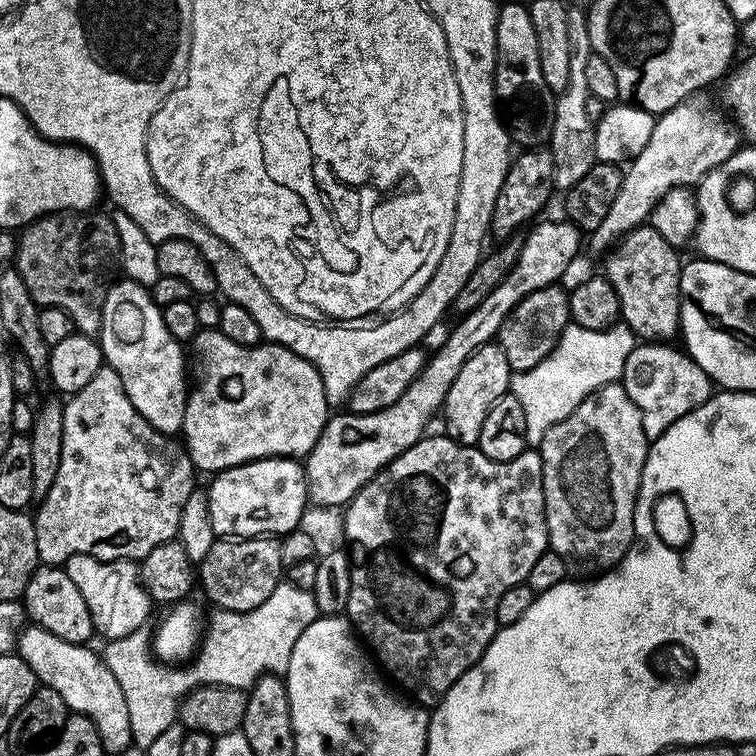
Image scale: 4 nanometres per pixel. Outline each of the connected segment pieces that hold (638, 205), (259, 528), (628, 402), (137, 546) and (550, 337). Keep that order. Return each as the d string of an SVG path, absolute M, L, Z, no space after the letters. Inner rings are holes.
M689 98L668 112L659 113L650 140L643 147L642 152L627 165L622 190L618 190L618 198L614 198L614 206L610 206L602 226L598 226L598 230L590 233L594 251L607 253L620 237L625 236L630 230L641 227L651 217L654 206L667 192L671 192L673 188L687 188L699 184L706 173L714 170L714 166L722 166L722 162L726 162L726 158L730 158L741 147L742 137L739 131L734 130L729 117L723 111L715 112L706 101L696 99L700 98Z
M270 456L266 460L251 460L249 464L239 464L233 468L228 468L224 472L217 472L211 477L212 485L206 488L208 494L208 505L210 506L210 526L214 526L217 537L220 538L247 538L249 536L271 536L273 538L283 538L288 532L301 527L300 519L304 516L304 507L309 507L308 479L304 477L304 465L299 459L286 456Z
M620 382L604 384L598 391L591 392L569 416L562 418L562 422L558 422L554 426L550 426L550 430L546 430L546 434L538 446L538 451L544 463L544 517L546 518L546 526L548 527L548 546L551 551L558 553L562 557L564 563L568 565L573 573L603 574L617 567L628 553L628 547L634 539L636 495L640 492L642 466L646 462L649 443L650 441L646 438L646 434L642 430L642 414L638 410L638 406L634 406L630 394L626 394L624 385Z
M102 367L94 378L90 378L87 386L82 386L82 390L71 393L70 399L64 404L64 421L62 422L62 462L58 462L58 474L50 486L50 490L39 501L40 509L34 512L36 521L36 541L38 542L38 554L41 561L46 564L63 565L71 556L86 554L99 560L143 560L154 546L162 546L162 542L170 542L180 535L180 519L182 518L182 506L186 506L186 498L197 487L196 476L198 470L192 465L192 460L188 457L188 450L179 439L169 438L165 433L160 432L138 410L134 410L134 402L126 394L122 386L122 378L113 368Z
M560 286L534 290L534 294L526 294L514 306L514 310L502 322L498 343L502 354L506 354L506 362L512 367L513 372L529 372L538 362L542 362L554 350L558 338L564 333L570 323L568 314L568 292L560 289Z

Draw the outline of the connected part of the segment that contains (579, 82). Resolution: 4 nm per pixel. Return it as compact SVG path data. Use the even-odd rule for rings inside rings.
M569 7L568 21L570 22L570 82L566 90L562 90L555 97L554 130L550 141L550 151L554 158L554 182L556 188L560 190L573 188L598 163L595 152L596 125L586 114L586 98L589 95L586 86L586 62L590 62L594 53L590 46L585 9Z

